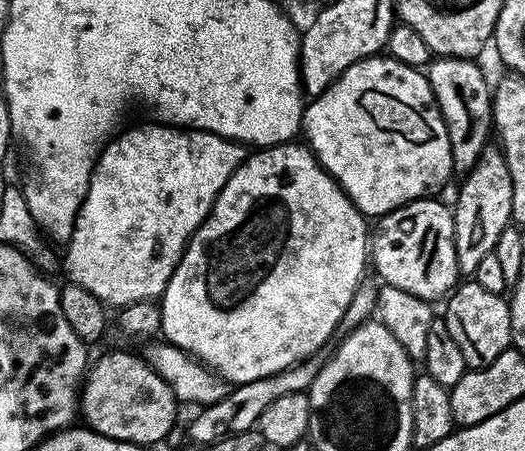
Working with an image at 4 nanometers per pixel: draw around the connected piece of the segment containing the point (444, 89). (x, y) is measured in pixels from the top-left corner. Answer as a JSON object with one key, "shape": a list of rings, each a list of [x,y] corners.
{"shape":[[[446,55],[434,58],[427,68],[427,78],[439,105],[439,113],[447,125],[454,172],[468,173],[479,161],[485,148],[490,146],[495,131],[493,91],[483,79],[477,62],[471,59],[452,59]]]}

